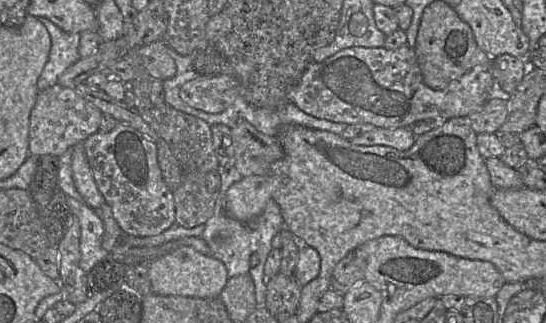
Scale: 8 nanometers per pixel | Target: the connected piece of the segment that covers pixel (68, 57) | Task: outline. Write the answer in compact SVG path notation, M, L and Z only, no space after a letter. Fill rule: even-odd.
M45 17L38 19L45 25L51 37L48 61L37 82L39 91L43 91L57 84L65 70L80 59L80 34L65 32Z

